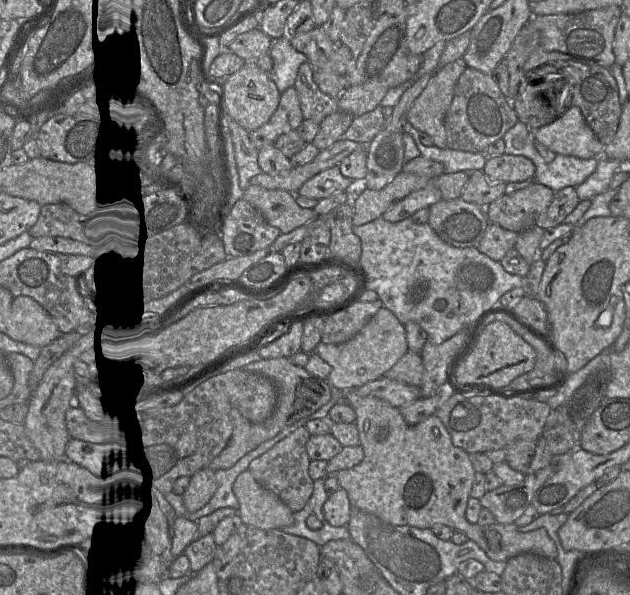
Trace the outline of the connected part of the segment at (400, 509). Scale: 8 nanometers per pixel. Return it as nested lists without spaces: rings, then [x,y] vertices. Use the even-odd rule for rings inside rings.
[[[350,390],[344,391],[344,401],[355,410],[355,423],[360,445],[364,450],[364,458],[358,465],[340,470],[335,474],[340,488],[347,492],[353,508],[371,513],[395,526],[413,526],[420,529],[431,529],[436,524],[449,526],[454,531],[465,533],[494,561],[507,561],[522,553],[533,553],[548,559],[557,558],[555,543],[544,528],[521,532],[515,523],[479,525],[471,524],[467,520],[465,512],[476,471],[470,460],[470,454],[453,445],[448,430],[435,414],[416,425],[409,425],[399,408],[382,399],[362,397],[354,390]]]

